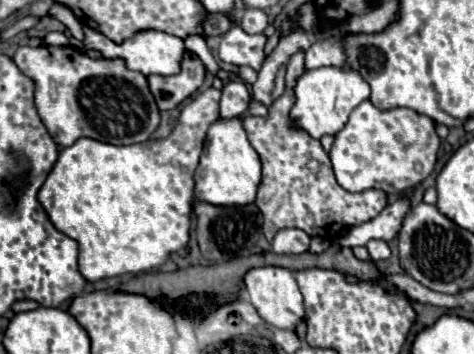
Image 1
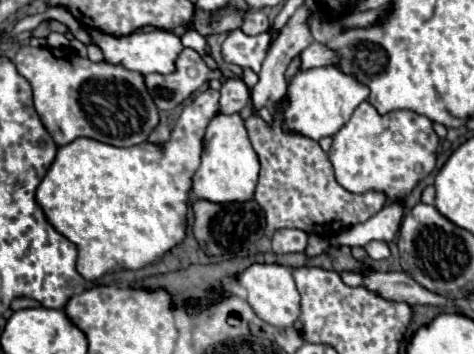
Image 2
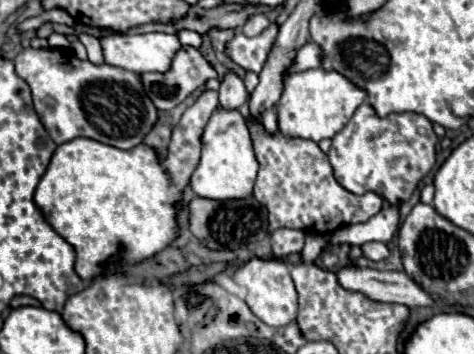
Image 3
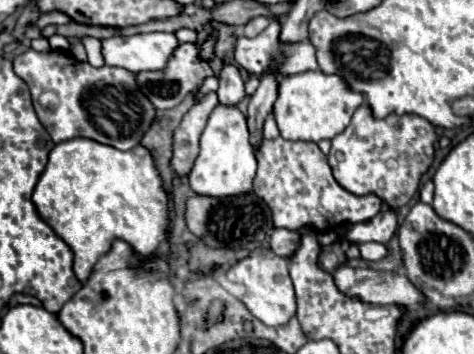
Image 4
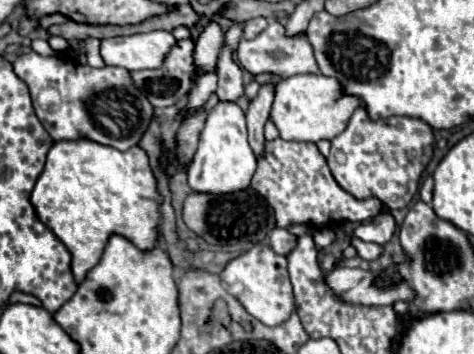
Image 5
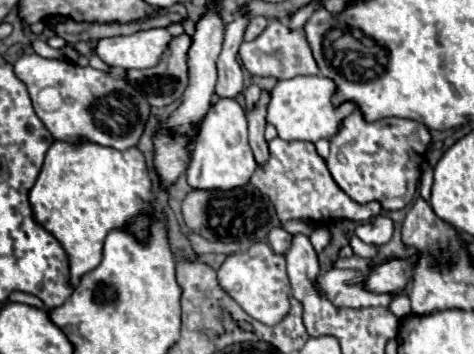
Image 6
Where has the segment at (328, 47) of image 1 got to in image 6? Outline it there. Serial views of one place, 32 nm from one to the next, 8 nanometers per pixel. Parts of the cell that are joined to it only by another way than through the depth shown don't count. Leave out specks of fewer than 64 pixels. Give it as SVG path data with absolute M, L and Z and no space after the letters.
M270 20L266 30L252 42L242 42L240 62L252 76L272 76L278 80L290 80L296 76L318 76L320 70L312 58L312 50L302 30L292 30L280 20Z

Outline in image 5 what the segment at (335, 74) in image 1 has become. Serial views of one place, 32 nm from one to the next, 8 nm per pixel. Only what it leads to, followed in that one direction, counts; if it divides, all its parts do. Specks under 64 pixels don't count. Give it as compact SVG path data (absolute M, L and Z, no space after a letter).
M300 74L280 80L276 84L270 120L278 128L282 140L332 140L344 130L348 118L358 106L360 100L354 96L344 96L336 78L328 78L324 74Z

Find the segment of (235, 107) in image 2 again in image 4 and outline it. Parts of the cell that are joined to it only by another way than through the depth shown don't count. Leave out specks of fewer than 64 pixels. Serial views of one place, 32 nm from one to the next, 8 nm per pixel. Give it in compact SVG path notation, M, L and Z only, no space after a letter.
M224 60L218 80L220 80L220 86L218 86L216 94L218 94L218 100L222 104L238 104L246 96L240 70L234 64Z

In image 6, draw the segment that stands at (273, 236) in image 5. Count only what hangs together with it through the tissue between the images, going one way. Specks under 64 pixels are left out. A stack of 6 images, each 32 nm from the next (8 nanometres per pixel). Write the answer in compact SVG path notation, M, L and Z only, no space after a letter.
M272 228L272 232L268 234L268 244L276 254L284 254L290 246L290 234L282 228Z

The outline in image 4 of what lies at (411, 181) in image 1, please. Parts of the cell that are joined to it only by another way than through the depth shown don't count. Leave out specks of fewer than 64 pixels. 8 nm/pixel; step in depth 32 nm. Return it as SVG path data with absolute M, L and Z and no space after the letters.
M362 104L348 128L332 138L328 164L336 182L354 196L376 194L392 210L398 210L410 202L416 194L422 174L428 170L434 158L436 132L434 126L420 116L388 116L382 120L372 118L370 108Z

